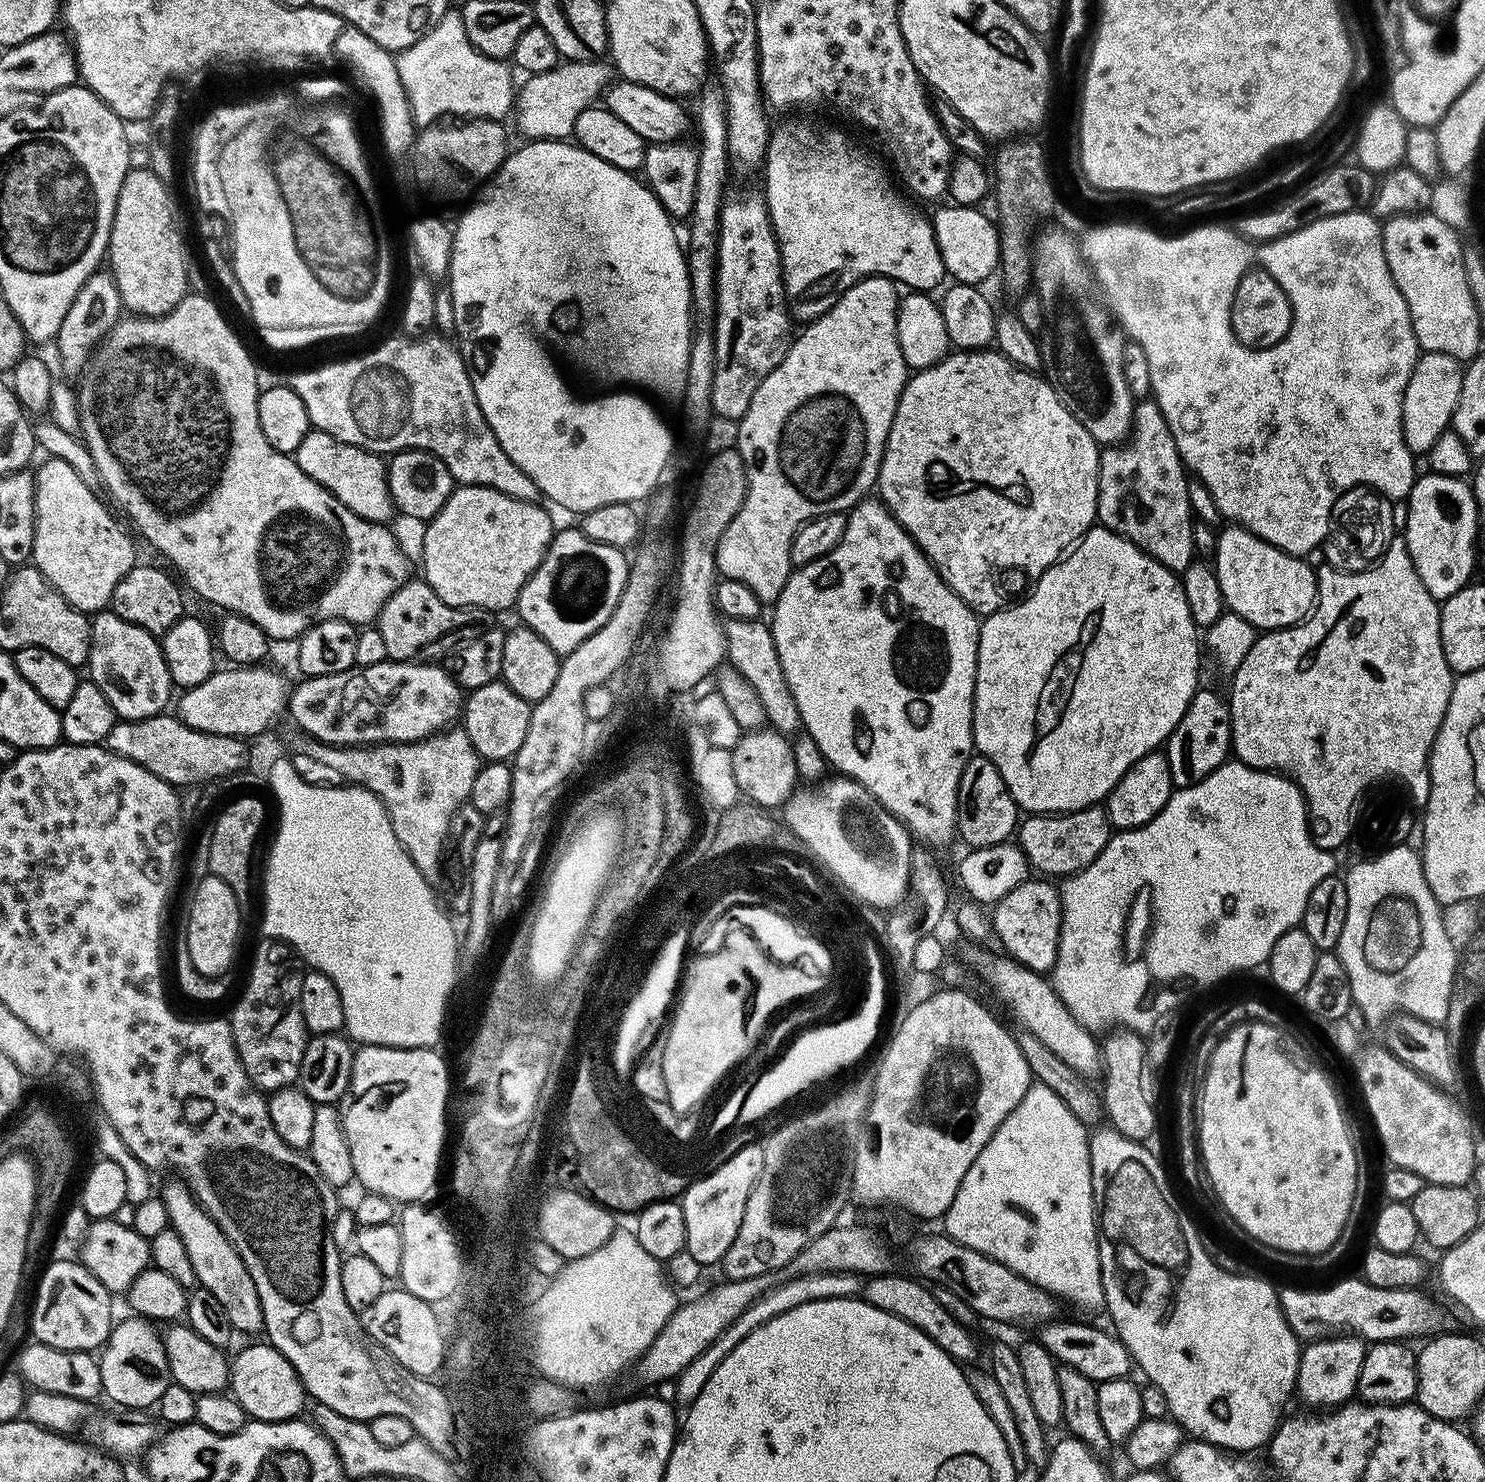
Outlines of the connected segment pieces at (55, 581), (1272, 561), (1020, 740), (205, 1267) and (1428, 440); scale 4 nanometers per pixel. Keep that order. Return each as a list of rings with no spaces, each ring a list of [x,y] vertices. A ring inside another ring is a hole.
[[[53,458],[45,461],[34,472],[36,525],[31,563],[80,612],[105,611],[112,603],[114,586],[137,563],[136,548],[123,526],[108,513],[109,505],[96,497],[97,489],[82,482],[69,462]]]
[[[1228,526],[1216,538],[1214,567],[1227,611],[1246,618],[1257,630],[1289,628],[1311,613],[1316,602],[1314,568],[1307,559],[1270,546],[1239,526]]]
[[[1093,526],[1067,553],[1066,558],[1051,564],[1036,579],[1027,595],[983,617],[976,655],[972,742],[979,755],[990,758],[990,762],[998,766],[998,774],[1002,774],[1002,782],[1006,782],[1006,790],[1010,790],[1017,809],[1028,814],[1059,814],[1091,808],[1107,801],[1110,790],[1118,786],[1122,774],[1126,774],[1138,758],[1157,751],[1188,712],[1198,690],[1199,684],[1196,683],[1200,680],[1202,640],[1196,635],[1198,629],[1194,618],[1190,618],[1190,606],[1186,606],[1181,577],[1147,556],[1142,549],[1134,546],[1134,542],[1103,526]]]
[[[179,1178],[172,1179],[165,1186],[164,1192],[162,1191],[162,1199],[166,1206],[169,1225],[182,1238],[182,1243],[186,1246],[186,1255],[194,1265],[197,1285],[210,1290],[210,1294],[214,1294],[214,1298],[222,1302],[237,1333],[259,1333],[264,1327],[264,1311],[260,1305],[258,1290],[254,1286],[254,1278],[250,1278],[250,1270],[246,1270],[242,1258],[238,1258],[238,1250],[230,1246],[226,1234],[222,1234],[220,1227],[209,1218],[207,1210],[196,1203],[196,1198],[187,1184]]]
[[[1424,352],[1416,359],[1414,374],[1410,374],[1410,382],[1406,382],[1406,394],[1402,398],[1402,434],[1406,438],[1406,446],[1414,454],[1427,454],[1430,446],[1438,442],[1438,434],[1449,431],[1452,415],[1458,406],[1458,394],[1462,394],[1463,377],[1464,368],[1461,361],[1450,354]]]

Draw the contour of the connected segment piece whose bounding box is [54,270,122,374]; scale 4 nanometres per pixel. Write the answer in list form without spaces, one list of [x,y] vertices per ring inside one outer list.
[[[96,271],[82,286],[82,290],[78,290],[74,302],[70,302],[70,310],[66,310],[66,318],[62,318],[62,326],[54,341],[55,347],[60,347],[61,366],[73,374],[83,372],[90,353],[121,318],[120,295],[111,271]]]

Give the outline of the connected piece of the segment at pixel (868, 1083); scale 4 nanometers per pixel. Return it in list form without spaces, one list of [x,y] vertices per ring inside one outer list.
[[[852,1080],[845,1088],[828,1096],[817,1108],[796,1116],[776,1128],[765,1140],[762,1140],[764,1157],[762,1174],[746,1198],[742,1214],[742,1226],[738,1226],[738,1238],[730,1242],[730,1250],[720,1259],[719,1267],[724,1268],[723,1279],[741,1280],[751,1276],[776,1274],[776,1271],[787,1269],[793,1260],[814,1238],[822,1238],[826,1230],[837,1227],[840,1211],[844,1203],[850,1200],[852,1182],[852,1162],[858,1147],[860,1135],[866,1132],[868,1104],[872,1100],[872,1080]]]

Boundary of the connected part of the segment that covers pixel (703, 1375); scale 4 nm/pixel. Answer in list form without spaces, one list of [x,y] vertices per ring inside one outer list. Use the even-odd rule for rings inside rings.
[[[815,1273],[812,1275],[791,1277],[786,1280],[786,1283],[775,1285],[767,1295],[761,1297],[748,1307],[726,1331],[718,1336],[714,1343],[698,1356],[698,1358],[694,1358],[694,1362],[690,1362],[690,1366],[686,1366],[680,1372],[680,1375],[677,1376],[674,1381],[677,1400],[675,1400],[675,1403],[677,1405],[681,1404],[680,1406],[692,1404],[694,1398],[698,1398],[698,1394],[702,1394],[702,1386],[706,1386],[706,1382],[710,1382],[710,1374],[714,1374],[714,1370],[718,1370],[718,1362],[720,1362],[742,1338],[752,1333],[758,1326],[764,1325],[770,1318],[777,1317],[778,1314],[786,1313],[787,1310],[792,1310],[796,1306],[805,1305],[806,1302],[829,1300],[831,1297],[853,1297],[859,1293],[861,1286],[862,1284],[859,1277],[853,1273]]]

